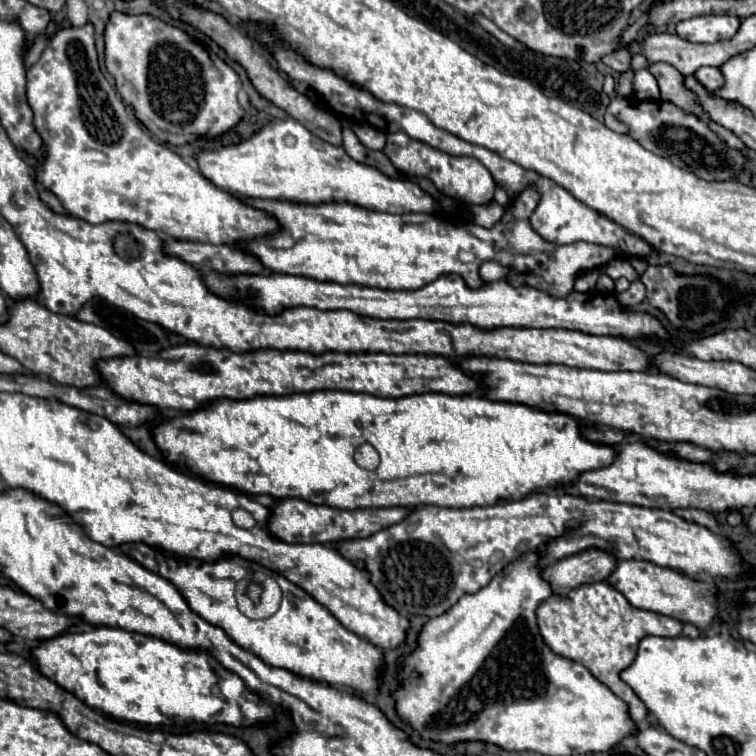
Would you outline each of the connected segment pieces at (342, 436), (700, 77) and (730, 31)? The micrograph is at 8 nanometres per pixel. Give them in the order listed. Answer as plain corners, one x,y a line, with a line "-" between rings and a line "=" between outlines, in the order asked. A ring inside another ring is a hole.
314,391
314,393
292,393
292,395
256,395
252,399
214,399
204,403
200,409
194,409
188,415
172,417
152,429
152,439
166,463
188,467
190,473
250,495
270,495
276,499
298,497
314,505
332,505
338,509
358,509
358,507
420,507
420,505
438,505
438,507
476,507
476,505
494,505
498,499
522,499
532,491
550,491
562,483
572,483
576,477
588,469
606,467
614,459
614,447
590,443
580,437
580,423
564,413
546,413
518,403
490,401
476,395
450,397
442,393
424,393
410,395
402,399
380,399
368,393
348,393
348,391
-
362,443
370,443
378,455
380,465
376,471
364,471
356,465
354,453
=
700,67
696,73
694,73
696,81
700,81
700,85
704,85
708,91
714,91
718,87
722,87
724,79
722,79
722,73
718,67
=
706,15
706,17
692,17
688,21
680,21
676,33
690,43
716,43
734,37
736,29
740,29
738,17

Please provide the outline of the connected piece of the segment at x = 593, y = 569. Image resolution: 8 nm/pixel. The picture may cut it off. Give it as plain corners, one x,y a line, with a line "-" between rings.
590,549
552,563
542,571
542,579
550,583
554,595
566,597
570,589
576,589
584,583
606,581
614,565
616,559
612,553

